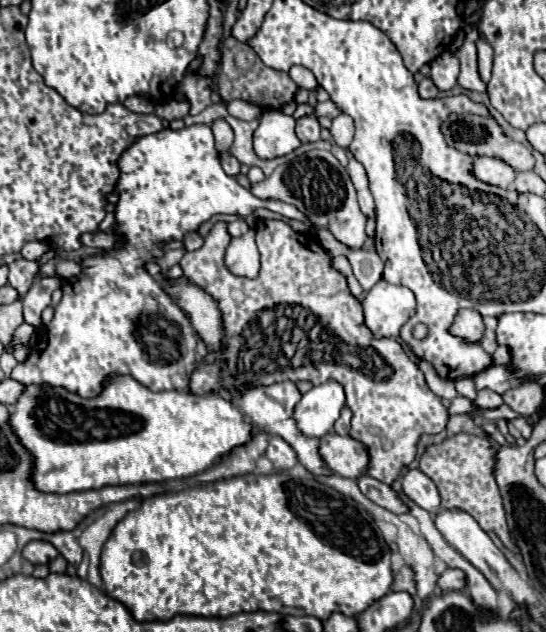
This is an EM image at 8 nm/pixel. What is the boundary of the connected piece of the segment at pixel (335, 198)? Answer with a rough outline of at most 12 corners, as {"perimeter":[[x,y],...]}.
{"perimeter":[[312,149],[252,183],[350,249],[366,241],[348,171]]}

